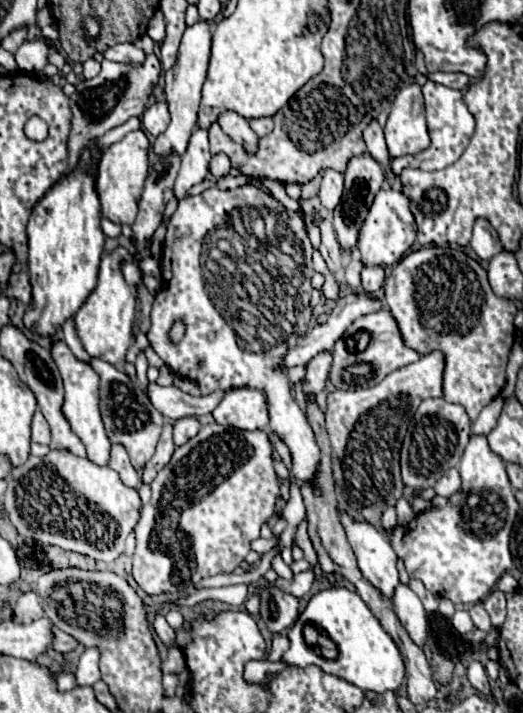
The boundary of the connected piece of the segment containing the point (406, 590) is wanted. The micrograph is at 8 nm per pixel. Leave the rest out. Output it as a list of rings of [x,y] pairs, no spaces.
[[[406,585],[398,587],[398,591],[394,595],[394,609],[396,609],[400,623],[408,631],[410,639],[418,647],[424,647],[428,643],[428,619],[426,619],[426,611],[424,611],[420,599],[414,595],[414,591],[410,587],[406,587]]]

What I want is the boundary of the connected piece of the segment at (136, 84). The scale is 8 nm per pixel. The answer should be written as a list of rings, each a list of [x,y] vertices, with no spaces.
[[[150,53],[144,65],[120,65],[112,61],[102,61],[102,71],[98,77],[80,81],[76,91],[70,95],[70,111],[72,111],[72,129],[68,135],[68,171],[74,171],[80,163],[80,155],[84,149],[92,147],[98,137],[106,131],[126,123],[132,115],[144,113],[144,107],[150,99],[152,87],[158,83],[160,77],[160,61],[154,53]]]

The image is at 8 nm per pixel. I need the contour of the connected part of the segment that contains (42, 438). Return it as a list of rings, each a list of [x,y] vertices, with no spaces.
[[[36,411],[34,419],[32,419],[32,441],[42,443],[42,445],[50,443],[50,427],[40,411]]]

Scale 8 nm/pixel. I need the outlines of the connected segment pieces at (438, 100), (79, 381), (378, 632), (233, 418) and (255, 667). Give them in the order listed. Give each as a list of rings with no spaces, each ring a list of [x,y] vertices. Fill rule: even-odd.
[[[426,81],[426,85],[422,87],[422,93],[424,93],[424,101],[426,101],[426,117],[428,117],[428,131],[430,131],[432,143],[426,151],[420,151],[418,155],[406,155],[406,157],[392,159],[390,166],[394,175],[400,175],[402,169],[406,169],[406,167],[424,169],[424,171],[440,171],[440,169],[452,165],[464,153],[464,149],[470,141],[470,135],[474,133],[474,117],[466,109],[460,91],[438,85],[434,81]]]
[[[60,341],[54,343],[50,353],[52,353],[52,359],[56,361],[56,365],[60,369],[60,375],[64,379],[66,395],[64,395],[62,413],[70,421],[72,431],[84,443],[88,459],[92,463],[96,463],[96,465],[108,465],[110,463],[110,441],[106,439],[106,431],[104,431],[104,425],[102,425],[102,419],[100,419],[100,411],[98,411],[98,375],[92,371],[90,365],[76,361],[66,343],[60,343]]]
[[[330,587],[326,591],[316,593],[304,613],[298,617],[294,627],[288,631],[288,641],[290,649],[282,655],[282,661],[288,667],[308,667],[308,665],[318,665],[322,671],[336,675],[340,679],[346,679],[348,683],[364,689],[364,691],[374,691],[374,693],[384,693],[384,691],[396,691],[402,685],[404,679],[404,663],[398,647],[386,635],[378,619],[372,615],[372,611],[366,607],[366,603],[360,599],[358,593],[348,591],[346,587]],[[312,625],[316,629],[322,629],[328,639],[334,641],[338,649],[336,659],[324,659],[318,649],[308,647],[304,641],[304,627]]]
[[[232,389],[226,393],[222,403],[214,409],[212,417],[220,425],[256,431],[266,429],[270,423],[268,401],[258,389]]]
[[[258,659],[258,661],[248,661],[246,669],[244,669],[244,681],[246,683],[260,683],[262,675],[266,675],[266,671],[274,671],[274,675],[282,669],[282,661],[270,663],[266,659]]]

